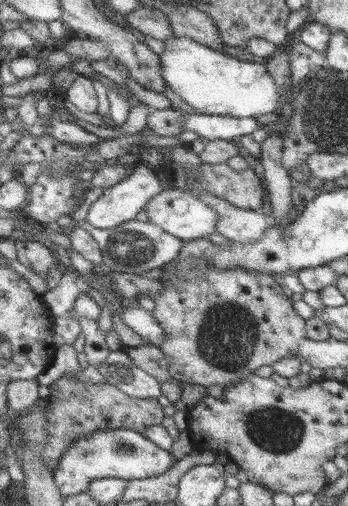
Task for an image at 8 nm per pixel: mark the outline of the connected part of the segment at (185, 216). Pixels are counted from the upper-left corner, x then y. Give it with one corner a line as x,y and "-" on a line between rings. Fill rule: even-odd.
177,188
162,190
146,205
145,211
148,213
149,222
183,241
208,238
210,233
215,233
218,222
216,211
189,192

